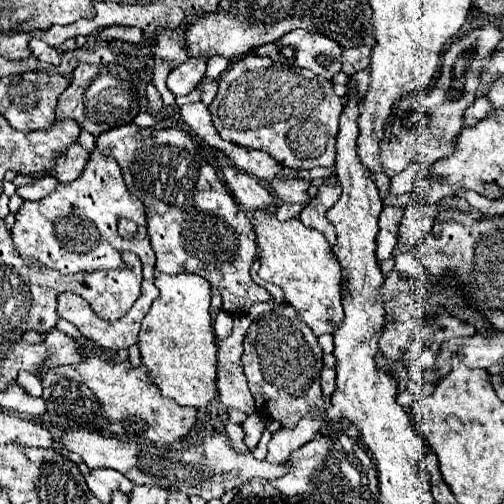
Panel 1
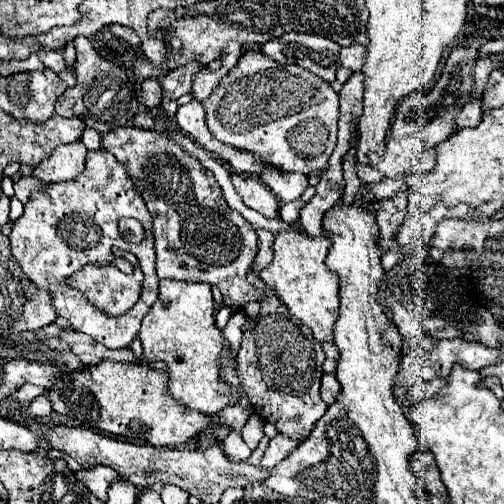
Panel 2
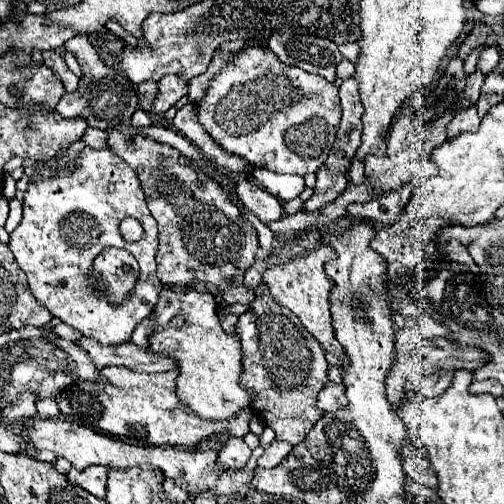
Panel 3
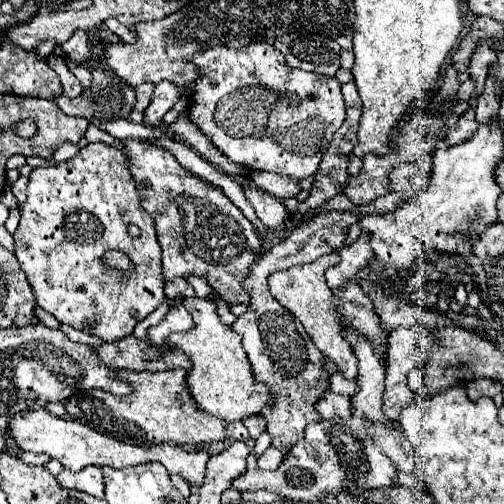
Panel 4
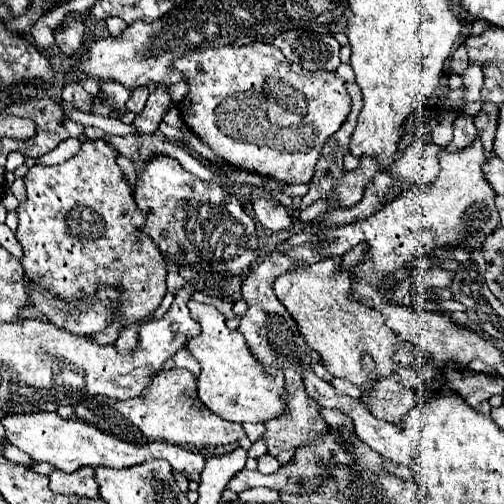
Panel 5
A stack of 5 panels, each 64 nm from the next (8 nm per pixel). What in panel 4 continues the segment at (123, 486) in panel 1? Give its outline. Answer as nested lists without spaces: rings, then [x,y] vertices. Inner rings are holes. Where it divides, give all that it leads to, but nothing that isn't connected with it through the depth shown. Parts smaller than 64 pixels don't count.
[[[86,466],[80,472],[62,470],[56,480],[68,488],[68,490],[80,490],[86,494],[92,494],[94,498],[104,498],[104,482],[102,482],[102,470],[96,466]]]

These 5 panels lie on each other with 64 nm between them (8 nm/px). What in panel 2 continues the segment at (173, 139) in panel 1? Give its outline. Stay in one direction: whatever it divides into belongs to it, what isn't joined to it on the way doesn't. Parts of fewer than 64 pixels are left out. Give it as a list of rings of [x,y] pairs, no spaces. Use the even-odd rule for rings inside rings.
[[[122,126],[108,132],[102,138],[102,146],[128,168],[154,218],[158,278],[208,282],[222,292],[224,306],[232,308],[244,308],[250,300],[262,300],[262,292],[246,284],[246,272],[258,252],[256,230],[244,216],[224,204],[222,188],[210,170],[202,168],[172,138],[154,130]]]

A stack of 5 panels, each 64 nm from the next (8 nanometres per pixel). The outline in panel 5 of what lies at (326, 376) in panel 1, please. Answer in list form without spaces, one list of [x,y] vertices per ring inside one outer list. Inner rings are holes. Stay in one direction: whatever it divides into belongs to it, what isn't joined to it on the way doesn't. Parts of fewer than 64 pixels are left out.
[[[324,408],[324,410],[322,410],[322,416],[324,416],[326,422],[330,422],[332,428],[346,428],[346,430],[352,430],[352,420],[348,420],[348,416],[344,416],[344,414],[338,412],[338,410]]]

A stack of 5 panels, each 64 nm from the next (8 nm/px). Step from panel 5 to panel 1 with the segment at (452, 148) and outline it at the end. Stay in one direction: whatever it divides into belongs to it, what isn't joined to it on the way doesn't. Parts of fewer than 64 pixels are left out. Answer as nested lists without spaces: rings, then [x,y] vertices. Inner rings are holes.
[[[476,98],[474,104],[470,104],[464,112],[464,126],[474,126],[478,124],[482,118],[486,118],[492,112],[492,104],[488,102],[488,98]]]

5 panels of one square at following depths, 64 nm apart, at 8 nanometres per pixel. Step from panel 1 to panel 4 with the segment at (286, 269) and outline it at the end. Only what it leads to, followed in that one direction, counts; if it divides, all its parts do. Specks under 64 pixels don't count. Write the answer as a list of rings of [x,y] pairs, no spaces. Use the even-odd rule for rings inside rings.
[[[330,252],[310,264],[302,264],[302,266],[274,272],[268,278],[268,284],[270,284],[272,296],[300,320],[306,334],[312,338],[314,346],[336,364],[336,370],[344,378],[354,380],[356,370],[358,370],[358,360],[356,360],[356,354],[352,352],[352,346],[344,338],[344,332],[354,330],[354,332],[366,336],[366,340],[370,340],[376,346],[376,356],[386,358],[388,330],[382,328],[380,316],[374,312],[372,302],[366,298],[366,294],[360,290],[358,284],[356,284],[356,288],[340,288],[340,290],[328,288],[324,272],[328,266],[336,266],[338,262],[340,262],[338,252]]]

